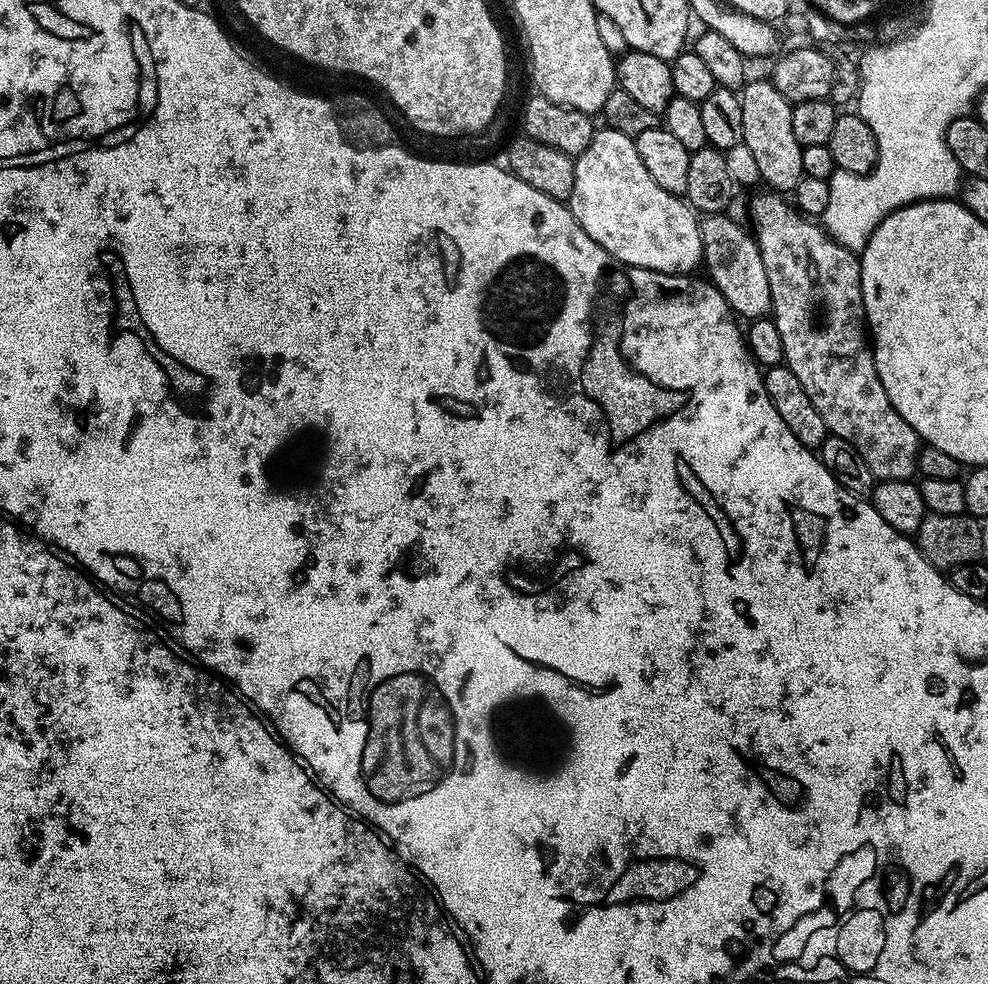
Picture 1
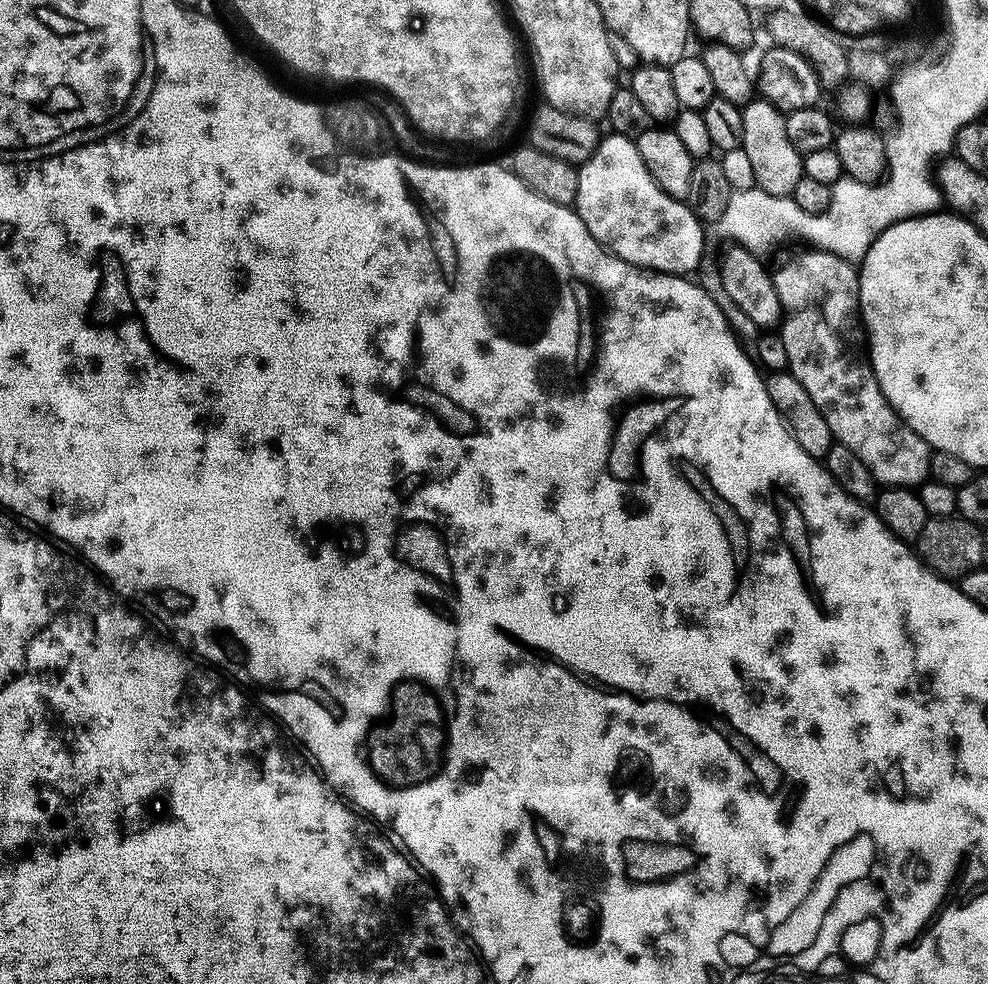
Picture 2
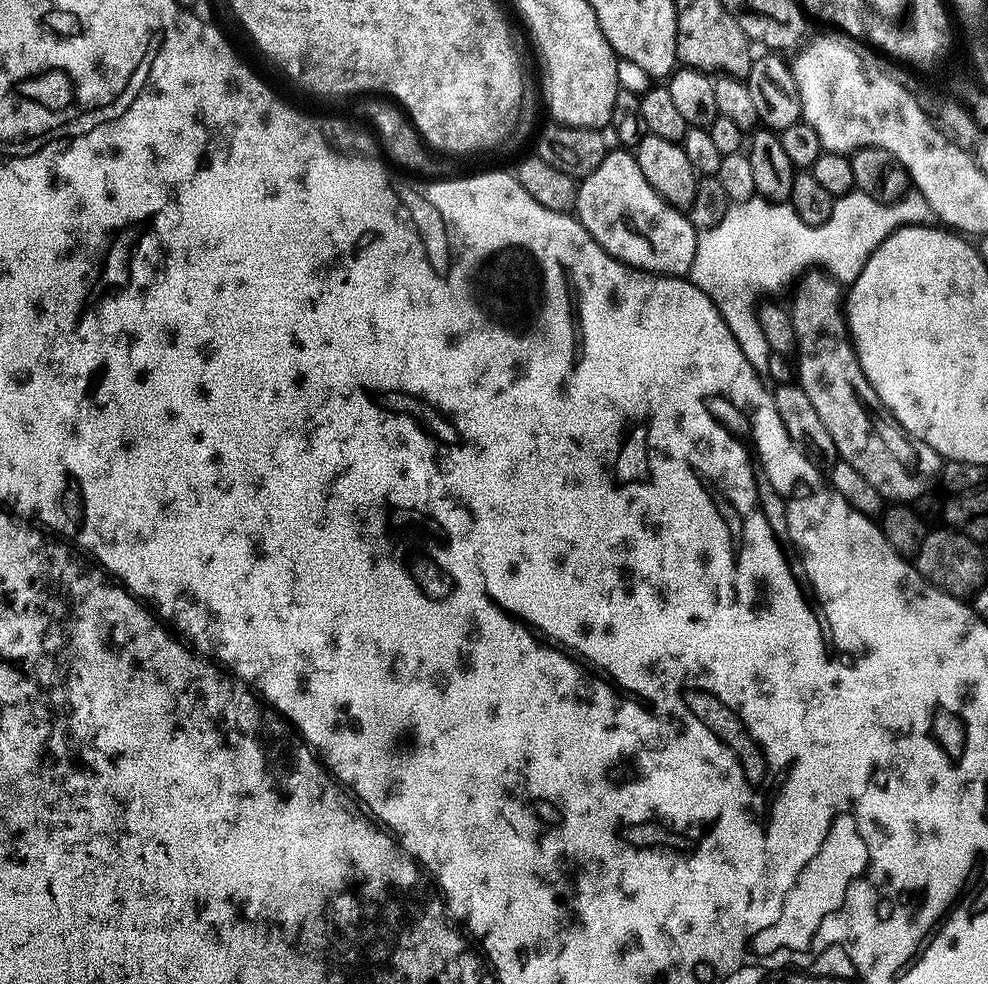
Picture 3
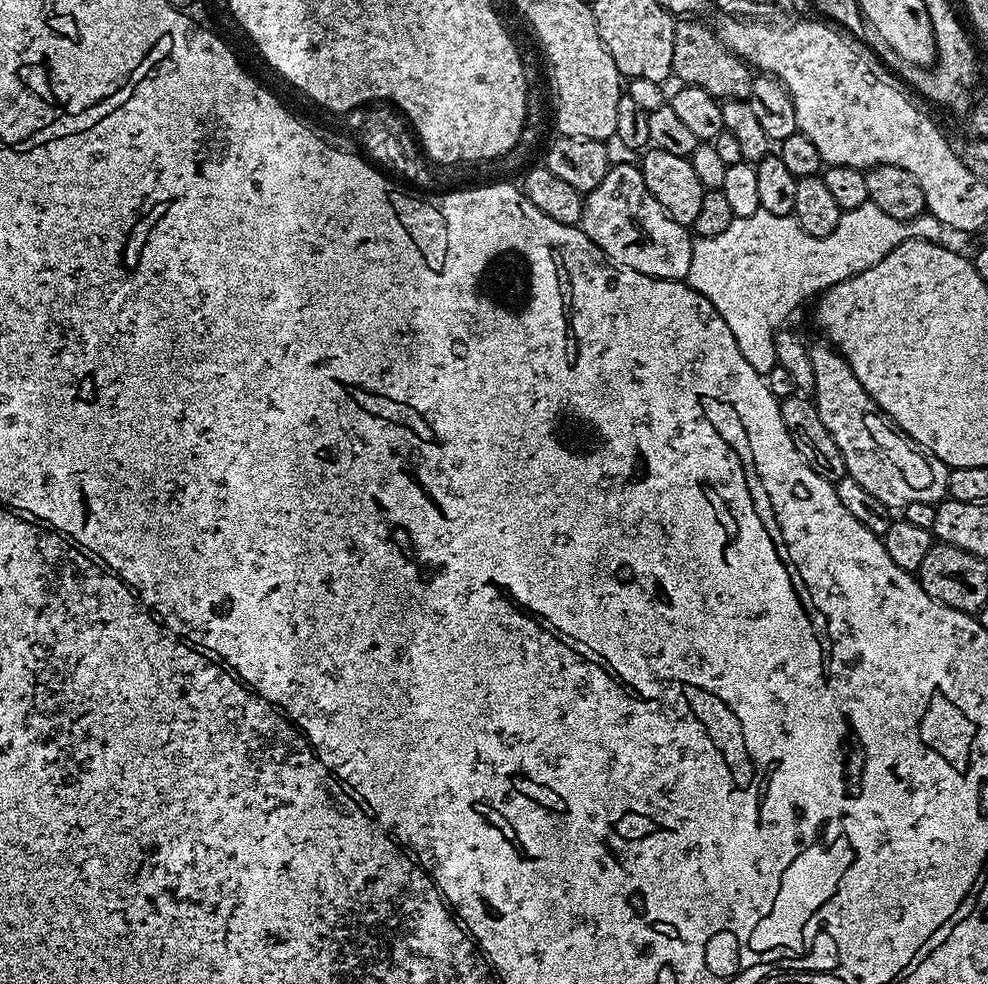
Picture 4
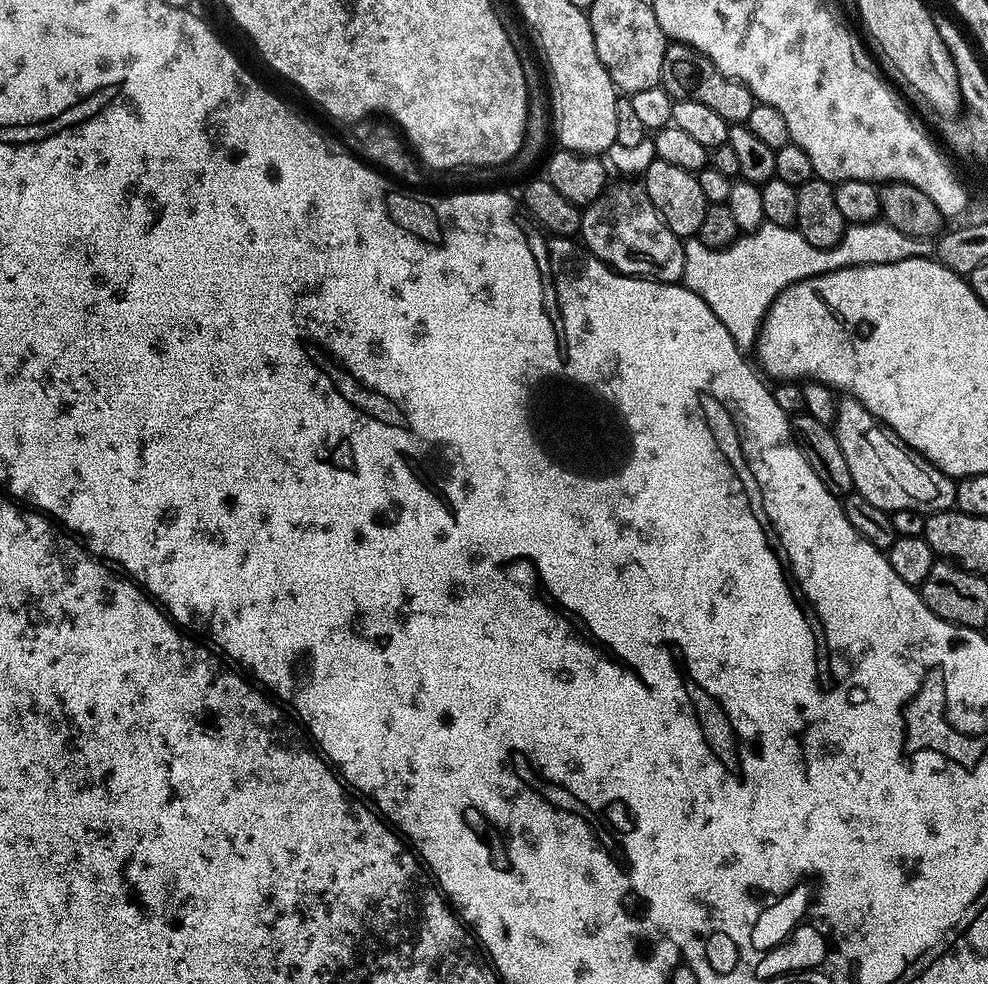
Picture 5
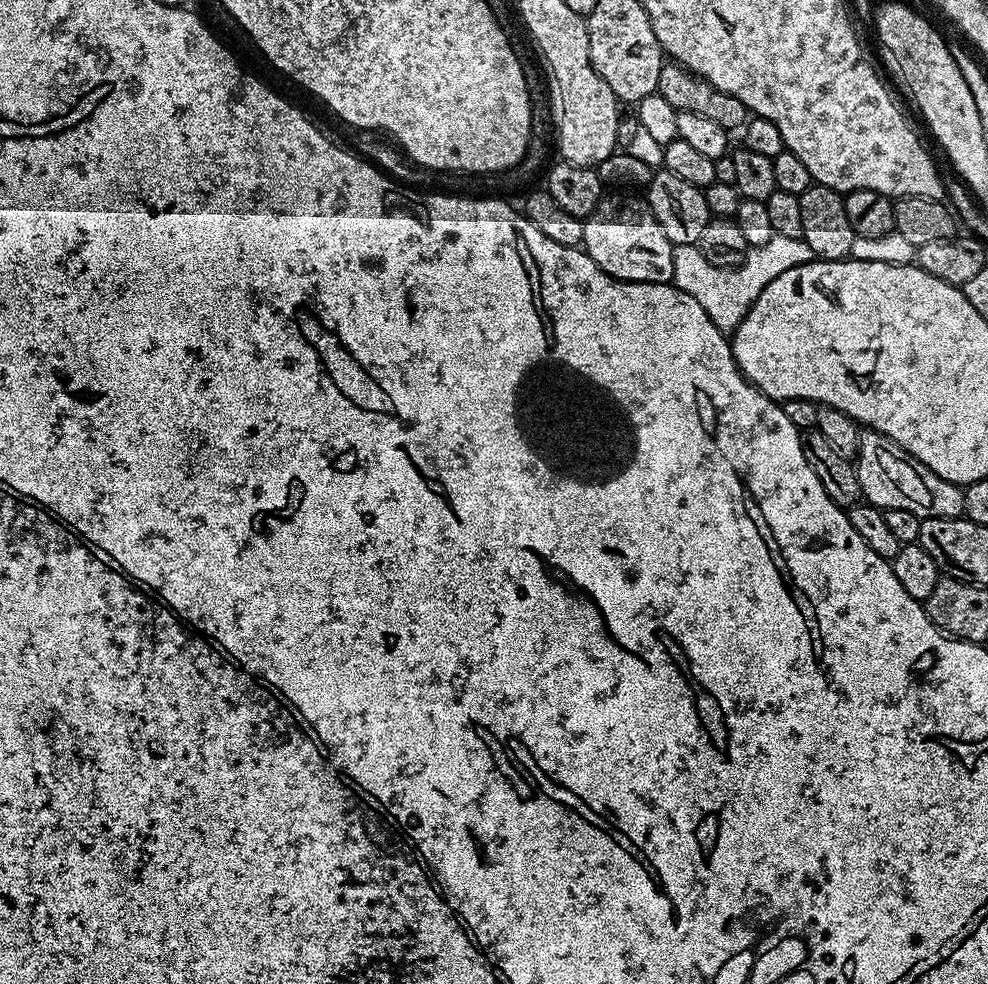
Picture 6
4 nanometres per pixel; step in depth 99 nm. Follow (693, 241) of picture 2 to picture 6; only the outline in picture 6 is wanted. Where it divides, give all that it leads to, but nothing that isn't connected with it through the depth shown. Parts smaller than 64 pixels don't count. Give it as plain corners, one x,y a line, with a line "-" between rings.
612,194
601,200
600,205
594,209
591,216
584,220
583,251
606,274
610,274
616,280
629,280
630,282
642,282
643,284
666,284
674,274
674,245
662,226
658,226
658,218
654,218
652,207
647,199
640,200
636,194

